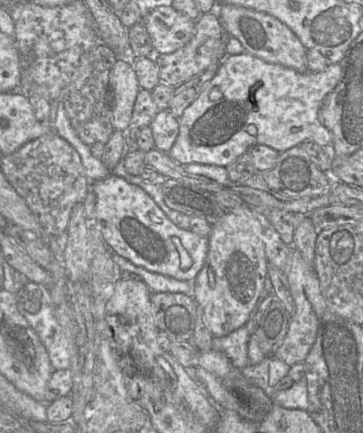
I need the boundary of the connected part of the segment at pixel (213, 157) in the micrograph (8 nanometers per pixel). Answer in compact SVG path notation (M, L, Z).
M247 52L228 55L219 64L215 76L179 117L179 134L168 154L180 165L198 163L226 167L254 145L266 145L279 153L304 141L327 147L333 141L332 133L321 123L319 111L326 96L341 80L341 75L339 63L330 63L321 72L301 73Z

